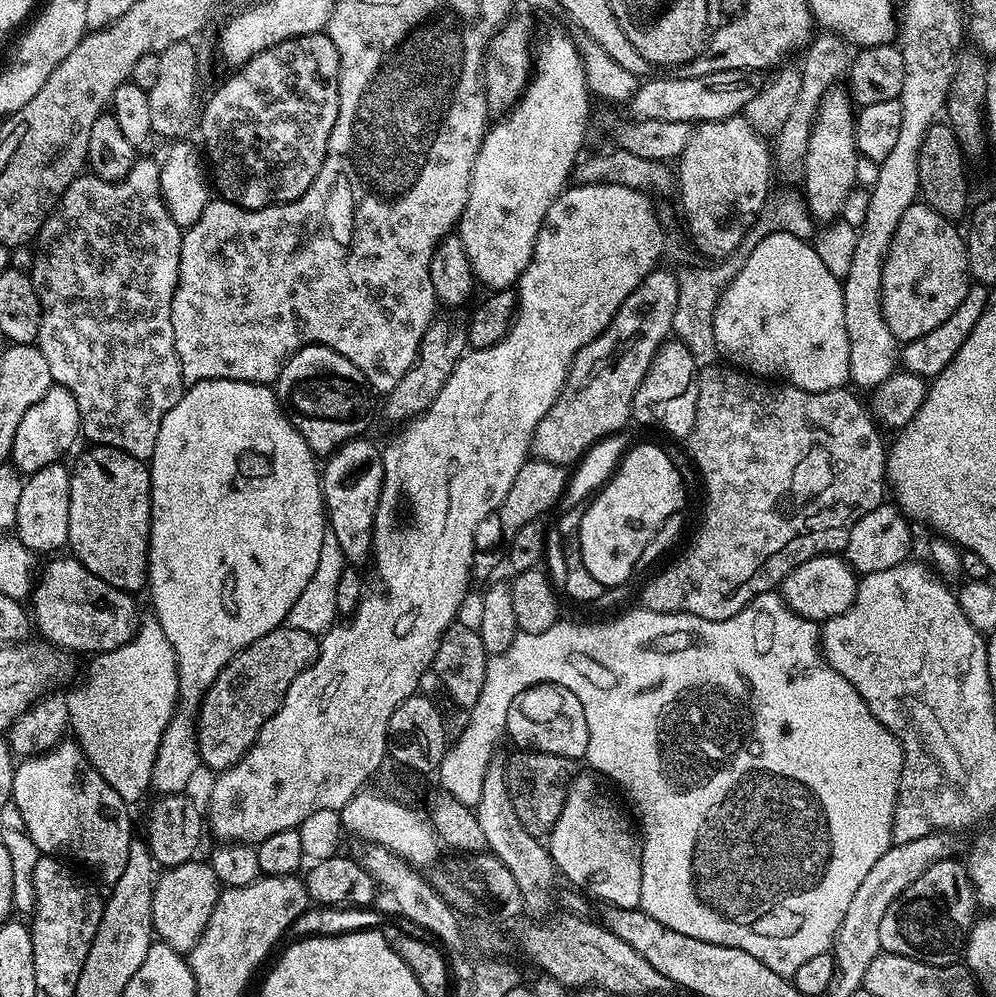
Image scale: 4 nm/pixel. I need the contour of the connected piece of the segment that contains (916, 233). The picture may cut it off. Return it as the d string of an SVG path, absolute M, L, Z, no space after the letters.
M913 206L902 214L898 230L888 247L882 266L880 305L897 341L907 342L938 330L958 309L970 285L965 237L953 221L936 212L935 207Z

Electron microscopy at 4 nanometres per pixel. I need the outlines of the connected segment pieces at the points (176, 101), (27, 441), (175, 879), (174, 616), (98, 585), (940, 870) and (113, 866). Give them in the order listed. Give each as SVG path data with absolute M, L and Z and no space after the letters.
M183 40L174 42L166 50L159 52L158 82L154 82L154 86L148 89L152 131L157 137L169 136L169 141L172 142L191 137L197 131L202 111L200 62L192 46L194 46L192 40Z
M53 383L52 388L46 390L46 394L42 394L42 398L30 406L30 410L26 410L22 422L18 422L10 463L21 474L31 474L42 470L42 466L61 463L81 436L78 402L74 402L74 394L70 394L70 390L62 385Z
M191 860L163 871L152 892L153 931L163 943L183 956L191 952L200 940L222 891L222 885L212 866L207 861L198 861Z
M203 380L201 384L191 385L184 397L162 418L162 426L158 430L158 438L154 446L154 454L150 461L152 473L152 521L150 522L150 538L148 539L148 582L146 592L152 595L154 618L162 626L162 634L170 638L170 646L176 655L178 666L178 698L176 699L176 715L170 718L166 730L162 734L162 742L158 746L158 754L154 758L152 771L152 788L160 794L180 794L191 782L192 775L201 771L200 751L196 741L196 716L206 690L218 678L220 671L258 638L270 634L270 630L281 627L290 614L290 606L298 602L298 594L310 578L314 578L314 570L318 567L318 558L322 554L322 542L326 531L326 513L324 492L321 488L321 469L316 468L318 457L306 446L306 438L298 434L298 430L288 421L288 416L280 407L275 391L267 384L251 384L249 380Z
M64 555L49 559L52 561L45 566L44 573L42 573L42 568L34 587L31 589L30 620L35 631L37 628L41 632L37 633L47 643L54 644L57 648L69 654L75 654L75 652L88 652L87 654L109 652L128 642L138 627L136 604L132 601L135 599L122 589L110 586L106 582L102 582L102 578L90 574L90 570L86 570L86 566L82 566L79 560L71 555Z
M956 858L934 861L886 910L879 927L881 949L927 964L957 963L977 916L978 905L967 867Z
M61 742L47 752L21 759L15 769L11 803L14 808L16 804L17 810L20 811L19 823L34 842L34 846L38 846L40 853L63 854L69 861L77 860L78 863L93 868L105 880L105 885L110 886L118 882L118 878L122 878L122 870L126 870L126 858L130 854L134 839L132 820L128 817L130 808L106 782L106 778L102 778L102 774L94 770L79 744Z

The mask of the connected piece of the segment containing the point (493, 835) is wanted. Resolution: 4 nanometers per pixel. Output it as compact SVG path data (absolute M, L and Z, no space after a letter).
M503 755L493 756L486 770L486 779L482 782L482 798L476 803L474 811L478 826L482 826L482 834L486 834L487 851L506 866L510 866L510 874L514 874L514 882L518 882L525 909L529 913L532 911L536 918L543 917L540 915L550 911L552 904L554 905L554 889L557 887L556 880L558 881L556 863L547 847L537 837L530 835L514 814L514 804L510 802L508 789L508 770Z

